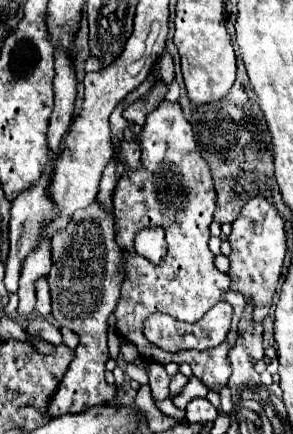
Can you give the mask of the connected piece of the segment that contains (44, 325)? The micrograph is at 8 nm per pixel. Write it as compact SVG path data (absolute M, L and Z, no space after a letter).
M37 318L37 320L31 320L29 324L27 324L27 332L29 332L29 336L35 340L47 340L47 342L51 342L51 344L61 344L63 342L63 336L61 336L61 330L57 328L57 326L53 326L49 320L41 320L41 318Z

